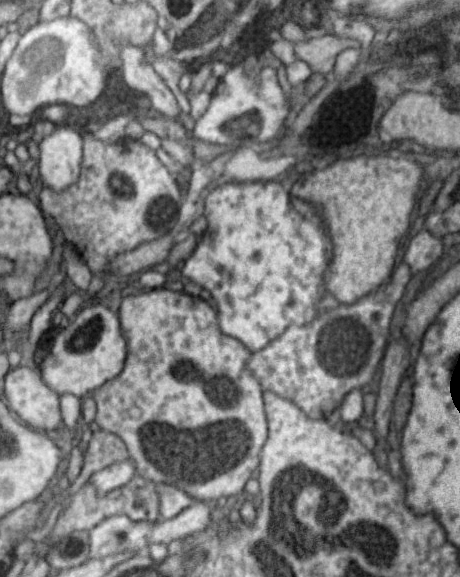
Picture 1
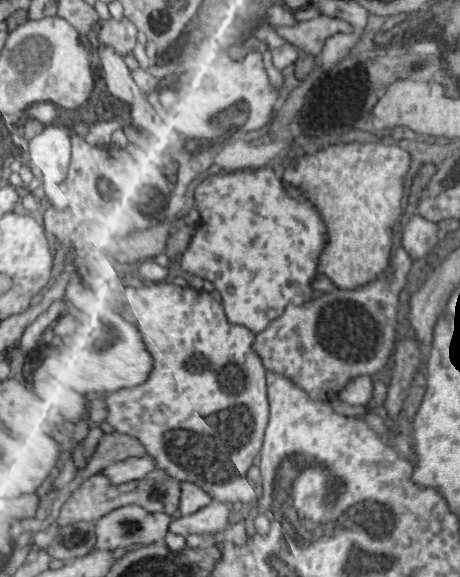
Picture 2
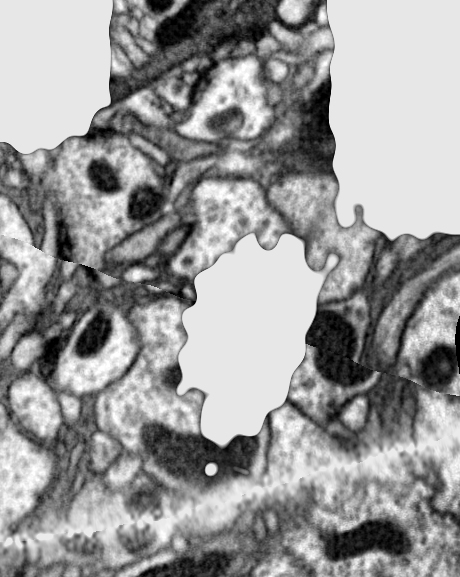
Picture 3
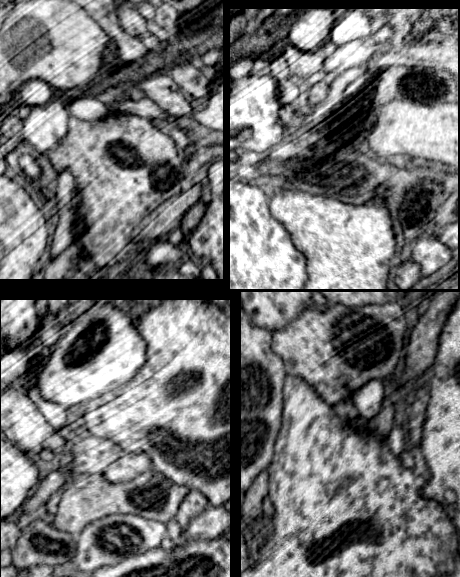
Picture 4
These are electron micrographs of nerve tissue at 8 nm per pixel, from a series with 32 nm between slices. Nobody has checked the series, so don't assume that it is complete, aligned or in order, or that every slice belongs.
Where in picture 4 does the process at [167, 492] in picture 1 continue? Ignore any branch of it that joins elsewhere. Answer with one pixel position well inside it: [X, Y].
[193, 503]

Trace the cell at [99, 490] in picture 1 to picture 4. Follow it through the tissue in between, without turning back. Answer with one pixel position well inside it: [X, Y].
[133, 464]

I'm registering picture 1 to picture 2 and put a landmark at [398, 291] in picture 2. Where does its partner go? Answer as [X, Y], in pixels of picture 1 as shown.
[395, 301]

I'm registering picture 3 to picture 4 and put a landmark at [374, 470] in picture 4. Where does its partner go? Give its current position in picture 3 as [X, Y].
[387, 474]

